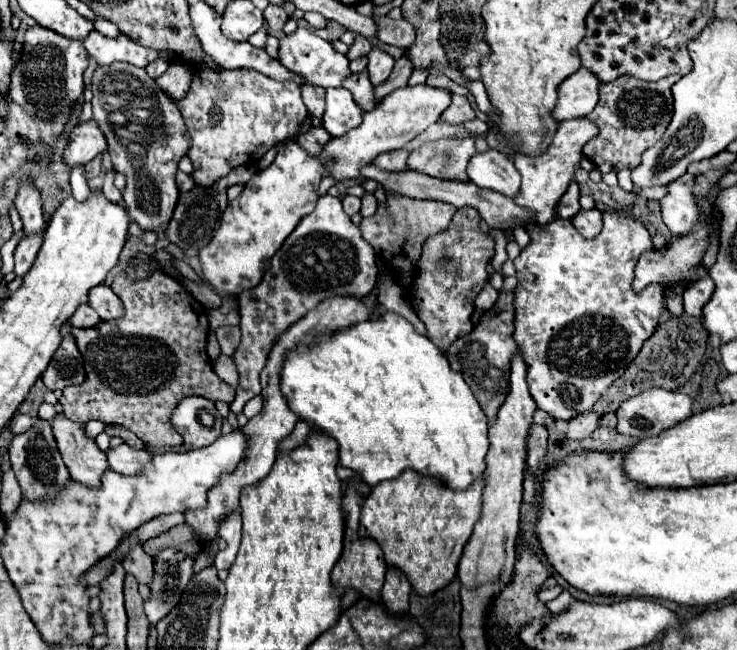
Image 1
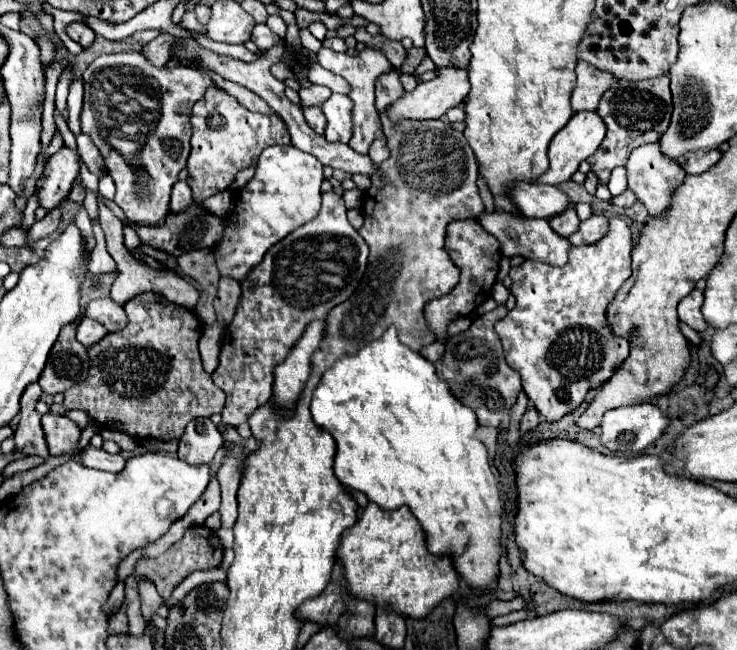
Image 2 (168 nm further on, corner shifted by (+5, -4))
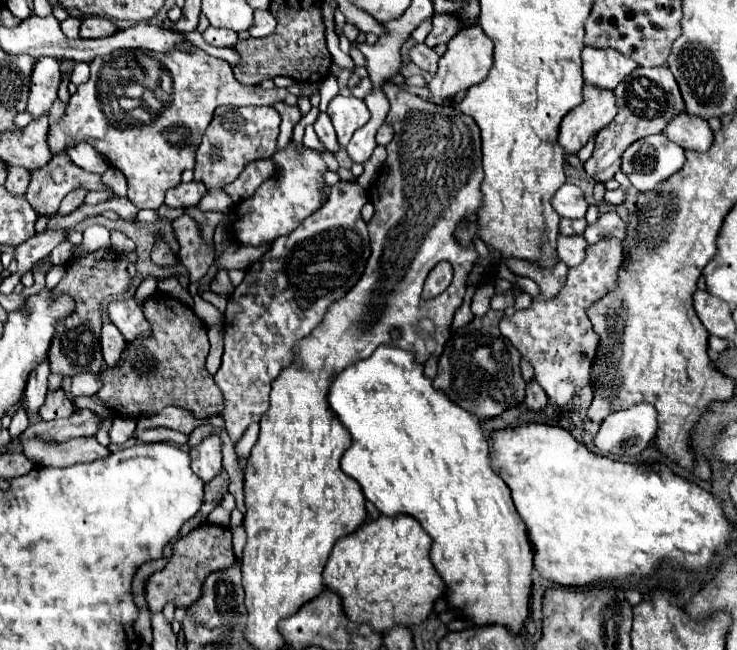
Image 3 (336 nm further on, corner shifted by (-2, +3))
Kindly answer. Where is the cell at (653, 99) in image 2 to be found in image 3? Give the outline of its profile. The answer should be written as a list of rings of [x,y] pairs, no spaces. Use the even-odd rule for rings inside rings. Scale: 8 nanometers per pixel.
[[[637,67],[635,73],[631,73],[627,81],[621,81],[613,93],[617,99],[619,113],[615,115],[615,119],[607,129],[601,129],[597,133],[593,155],[589,157],[589,161],[583,163],[587,175],[599,183],[613,179],[613,175],[621,169],[621,155],[631,143],[647,135],[661,133],[667,127],[667,121],[671,121],[671,117],[685,111],[677,81],[669,71],[669,67],[653,67],[653,69]]]

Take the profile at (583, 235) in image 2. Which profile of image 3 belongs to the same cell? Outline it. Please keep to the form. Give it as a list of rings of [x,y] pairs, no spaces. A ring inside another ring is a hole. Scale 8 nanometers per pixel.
[[[609,211],[609,213],[601,213],[599,219],[585,229],[583,237],[587,239],[589,245],[593,245],[593,243],[597,243],[599,239],[605,239],[605,237],[625,239],[625,227],[627,225],[621,221],[621,217],[615,211]]]

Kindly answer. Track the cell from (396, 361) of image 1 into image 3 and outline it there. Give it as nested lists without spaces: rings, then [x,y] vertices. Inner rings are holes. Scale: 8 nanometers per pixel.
[[[379,345],[375,349],[375,353],[363,361],[357,361],[353,365],[349,365],[347,369],[343,369],[335,381],[329,387],[327,393],[327,403],[329,407],[337,413],[339,421],[347,427],[347,431],[351,433],[351,447],[343,453],[341,457],[341,469],[345,475],[353,477],[365,497],[375,503],[375,507],[383,513],[383,515],[397,515],[397,513],[407,513],[413,515],[421,527],[433,537],[433,549],[431,549],[431,561],[435,565],[435,569],[439,571],[439,575],[443,577],[443,581],[447,583],[447,601],[451,609],[461,609],[465,619],[471,619],[475,625],[507,625],[515,631],[519,631],[523,627],[523,621],[529,615],[529,593],[531,593],[531,569],[533,569],[533,549],[529,543],[529,537],[525,533],[525,523],[521,521],[519,513],[515,511],[515,505],[511,501],[511,493],[509,487],[503,479],[497,477],[493,465],[491,465],[491,457],[489,457],[489,443],[487,443],[487,435],[483,431],[481,421],[473,415],[467,413],[465,409],[459,409],[459,405],[455,405],[447,393],[439,393],[439,389],[433,387],[433,381],[423,373],[423,365],[419,365],[415,361],[415,355],[411,351],[405,351],[401,347],[393,347],[393,345]]]

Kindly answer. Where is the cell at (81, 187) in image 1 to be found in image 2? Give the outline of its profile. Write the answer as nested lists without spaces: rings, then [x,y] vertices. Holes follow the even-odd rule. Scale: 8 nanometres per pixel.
[[[80,206],[80,212],[78,212],[78,218],[76,218],[76,226],[78,226],[78,230],[80,232],[84,232],[84,236],[86,236],[86,246],[90,248],[90,252],[92,252],[92,248],[96,246],[96,240],[94,240],[94,232],[92,232],[92,222],[90,222],[90,218],[88,218],[88,214],[86,214],[86,210],[84,210],[84,206]]]

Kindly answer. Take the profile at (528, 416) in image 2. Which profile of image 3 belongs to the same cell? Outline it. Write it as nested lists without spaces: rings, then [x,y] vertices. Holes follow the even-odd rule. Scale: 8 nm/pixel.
[[[535,379],[531,383],[527,383],[525,405],[527,405],[529,411],[541,411],[547,405],[547,395],[543,393],[543,389],[539,389],[539,385],[535,383]]]

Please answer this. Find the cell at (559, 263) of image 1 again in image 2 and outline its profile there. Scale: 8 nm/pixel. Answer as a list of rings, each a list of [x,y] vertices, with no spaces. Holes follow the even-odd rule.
[[[616,216],[610,220],[610,230],[602,240],[588,246],[572,246],[570,260],[564,268],[526,260],[522,266],[510,270],[512,278],[510,292],[516,298],[516,306],[514,310],[508,312],[506,318],[496,322],[496,332],[502,340],[506,364],[520,374],[526,396],[532,400],[536,410],[548,422],[560,420],[564,414],[576,410],[582,404],[588,390],[600,388],[600,384],[610,380],[620,360],[624,360],[630,352],[628,340],[612,336],[612,330],[608,328],[604,316],[604,308],[612,302],[616,290],[628,278],[630,252],[632,252],[630,226]]]

